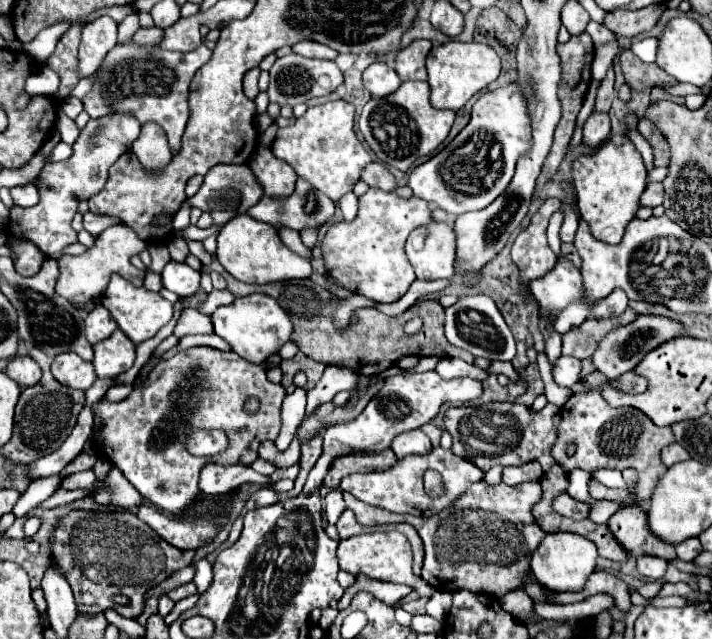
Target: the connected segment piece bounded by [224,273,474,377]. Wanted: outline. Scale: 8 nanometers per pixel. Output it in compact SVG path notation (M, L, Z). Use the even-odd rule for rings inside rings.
M228 273L224 279L228 283L228 291L234 293L234 297L244 297L244 295L252 295L252 293L272 295L282 305L282 309L288 311L288 315L294 323L294 331L292 331L290 339L298 345L298 349L304 355L308 355L314 361L322 361L324 365L340 365L340 367L352 369L358 375L372 377L372 375L378 375L378 373L390 369L400 357L406 357L406 355L460 357L466 363L474 363L472 353L466 353L446 341L444 329L442 329L444 307L434 299L428 299L422 303L418 301L400 317L388 317L372 307L356 309L354 313L360 317L360 321L356 325L348 325L346 329L338 331L332 325L332 315L334 315L334 309L338 307L338 297L332 295L330 291L326 291L324 287L320 287L318 283L314 283L312 279L290 279L290 281L278 281L278 283L268 283L268 285L246 285ZM412 317L422 317L424 327L416 335L406 335L404 325Z

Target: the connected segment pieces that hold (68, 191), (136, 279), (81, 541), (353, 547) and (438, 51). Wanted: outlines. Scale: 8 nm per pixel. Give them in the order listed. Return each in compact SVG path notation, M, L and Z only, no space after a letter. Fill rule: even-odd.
M114 113L108 117L88 121L78 141L74 143L74 155L60 163L48 163L40 171L40 185L38 185L40 203L28 209L24 207L10 209L8 229L12 231L12 235L32 241L48 257L64 249L66 245L76 243L76 231L72 229L70 221L76 213L78 203L102 189L102 185L108 179L110 165L114 165L116 159L132 147L138 135L140 135L140 123L130 115L126 117Z
M112 225L110 229L104 229L100 235L94 237L94 247L90 247L88 251L84 251L82 255L62 255L58 261L60 267L60 277L56 283L56 291L66 297L70 303L86 303L86 301L98 301L102 289L106 287L106 283L110 281L112 273L122 273L130 283L134 285L142 285L144 281L144 271L138 271L132 263L130 257L138 255L142 249L146 249L148 245L138 239L138 235L128 227L128 225ZM84 283L90 283L90 287L94 287L92 293L96 295L84 295Z
M74 509L62 517L50 537L50 557L64 573L72 587L78 613L94 615L106 609L114 609L122 617L140 617L146 607L146 591L160 585L172 573L188 567L194 559L194 551L180 551L166 543L152 527L140 521L130 511L100 513ZM124 593L130 597L130 605L122 607L112 603L112 595Z
M399 532L363 533L356 537L350 537L346 541L340 541L338 561L340 561L340 569L344 569L352 575L364 573L372 579L404 583L404 585L410 585L420 597L432 597L432 593L434 593L434 587L430 587L426 581L422 581L422 577L416 577L412 573L412 549L410 549L408 539Z
M448 41L444 45L432 47L432 53L426 59L426 69L428 69L430 91L432 91L430 93L432 107L458 111L470 101L474 93L486 89L492 81L498 79L500 57L494 53L494 49L476 41L470 41L470 43Z

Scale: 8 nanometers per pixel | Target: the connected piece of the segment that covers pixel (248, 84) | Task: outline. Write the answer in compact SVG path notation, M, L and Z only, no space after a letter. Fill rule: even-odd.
M250 69L246 75L244 75L244 93L248 99L254 99L260 89L258 89L258 77L260 77L260 69Z

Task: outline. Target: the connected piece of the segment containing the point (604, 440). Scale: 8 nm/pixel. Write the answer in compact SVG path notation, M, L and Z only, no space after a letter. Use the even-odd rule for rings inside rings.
M598 371L590 373L590 375L584 379L584 384L588 387L588 393L572 395L572 397L566 401L566 405L562 407L562 413L560 413L562 419L560 419L558 433L556 433L556 443L552 445L552 457L556 459L556 463L558 463L566 473L570 473L570 471L574 471L574 469L584 469L584 471L592 473L592 471L604 469L604 467L606 467L606 469L618 469L618 471L628 469L628 467L636 469L636 471L638 471L638 481L636 481L636 485L630 489L630 493L634 495L634 499L628 501L628 503L620 503L620 507L626 507L626 505L630 505L630 503L642 505L644 501L650 499L652 489L654 489L658 477L662 477L662 473L666 473L666 465L662 465L662 459L660 459L660 449L666 447L666 445L670 445L670 443L674 443L674 433L672 433L670 427L658 427L658 425L654 425L654 423L652 423L644 413L640 413L638 409L632 409L632 407L618 407L618 409L614 409L614 407L610 407L610 405L602 399L602 395L600 395L599 388L604 383L610 383L610 385L620 389L620 391L630 394L640 394L646 389L646 379L640 375L636 375L633 371L624 373L614 381L606 379L602 373L598 375ZM570 441L576 443L576 449L578 449L578 451L574 453L574 457L568 457L568 455L566 455L566 445L568 445Z

